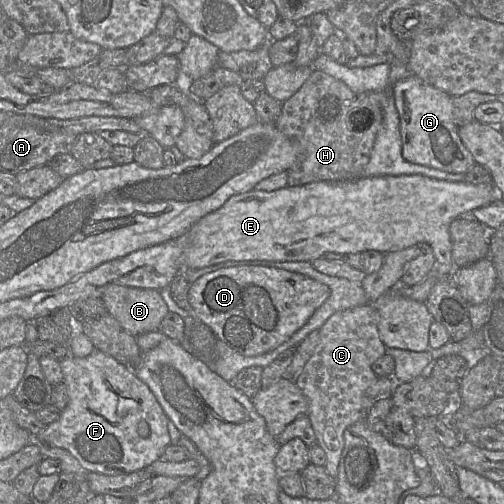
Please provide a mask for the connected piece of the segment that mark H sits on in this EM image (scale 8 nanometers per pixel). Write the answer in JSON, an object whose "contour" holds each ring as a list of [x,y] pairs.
{"contour":[[[313,69],[300,89],[283,102],[276,127],[302,147],[301,158],[287,171],[287,186],[362,177],[383,121],[385,91],[353,92],[345,83]]]}

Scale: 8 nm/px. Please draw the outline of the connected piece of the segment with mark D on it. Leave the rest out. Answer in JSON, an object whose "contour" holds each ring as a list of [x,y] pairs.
{"contour":[[[241,265],[202,275],[190,285],[189,302],[196,317],[241,355],[267,353],[288,340],[329,298],[327,285],[288,270]]]}

